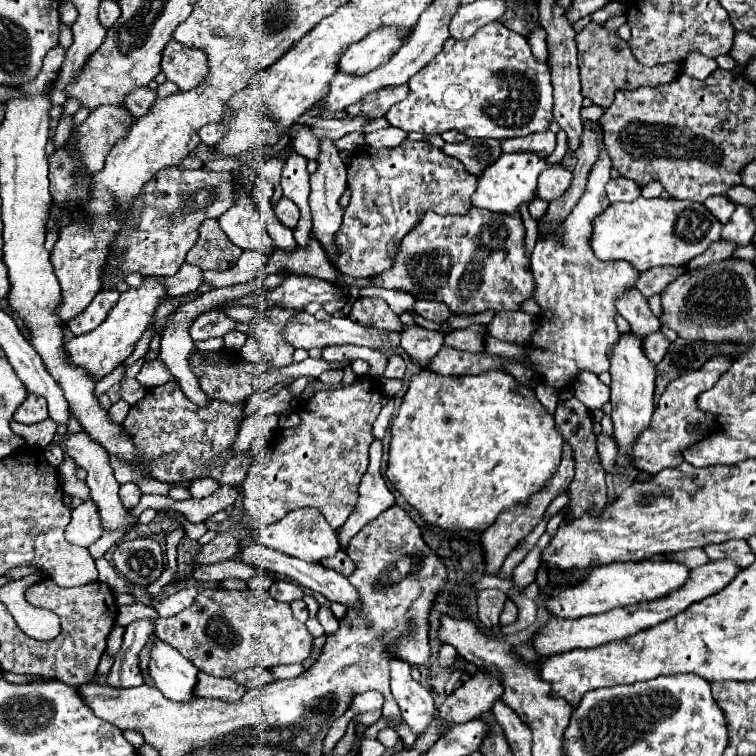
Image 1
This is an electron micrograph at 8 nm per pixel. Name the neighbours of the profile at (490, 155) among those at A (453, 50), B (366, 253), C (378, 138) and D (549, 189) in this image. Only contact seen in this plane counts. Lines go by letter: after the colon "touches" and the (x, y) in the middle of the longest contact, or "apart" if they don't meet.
A: touches (485, 137)
B: touches (459, 161)
C: apart
D: apart

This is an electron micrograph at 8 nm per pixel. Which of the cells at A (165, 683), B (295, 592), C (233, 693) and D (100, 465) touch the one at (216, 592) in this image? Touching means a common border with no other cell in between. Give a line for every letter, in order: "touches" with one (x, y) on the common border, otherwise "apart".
A: touches (179, 653)
B: touches (277, 599)
C: touches (213, 675)
D: apart

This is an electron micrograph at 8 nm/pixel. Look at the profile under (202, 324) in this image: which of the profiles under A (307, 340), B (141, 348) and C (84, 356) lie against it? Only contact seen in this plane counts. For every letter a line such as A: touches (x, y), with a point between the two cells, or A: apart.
A: apart
B: apart
C: apart

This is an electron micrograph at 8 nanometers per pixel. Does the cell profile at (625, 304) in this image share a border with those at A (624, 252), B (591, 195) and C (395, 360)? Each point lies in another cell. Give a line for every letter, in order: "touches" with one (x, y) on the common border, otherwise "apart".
A: apart
B: touches (621, 298)
C: apart

